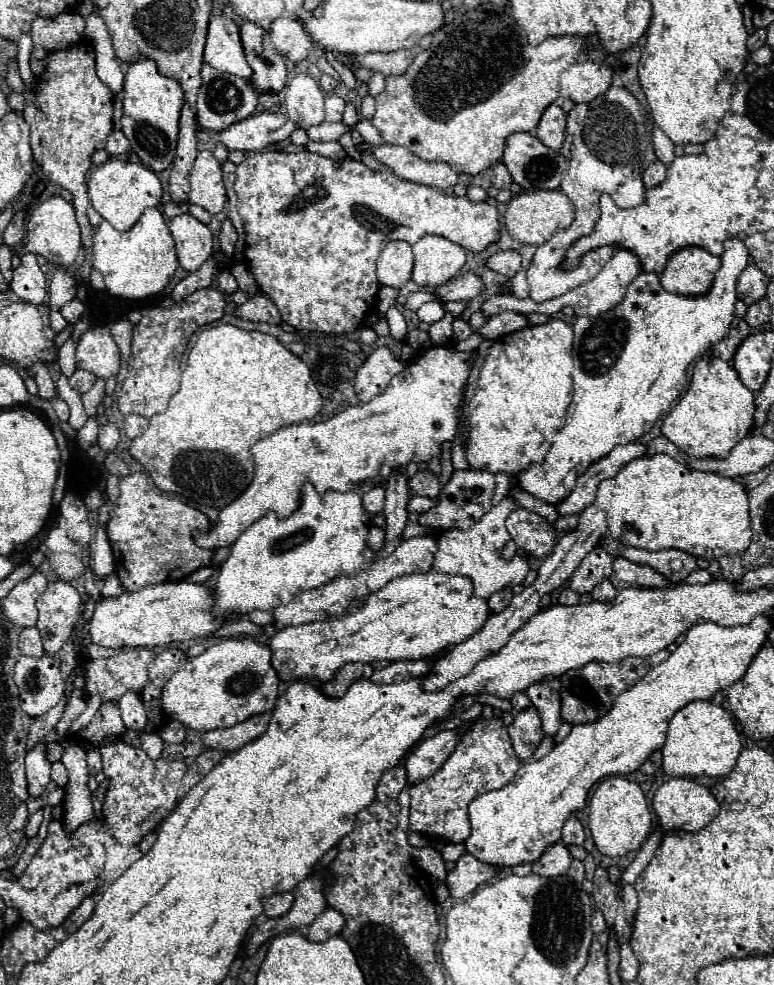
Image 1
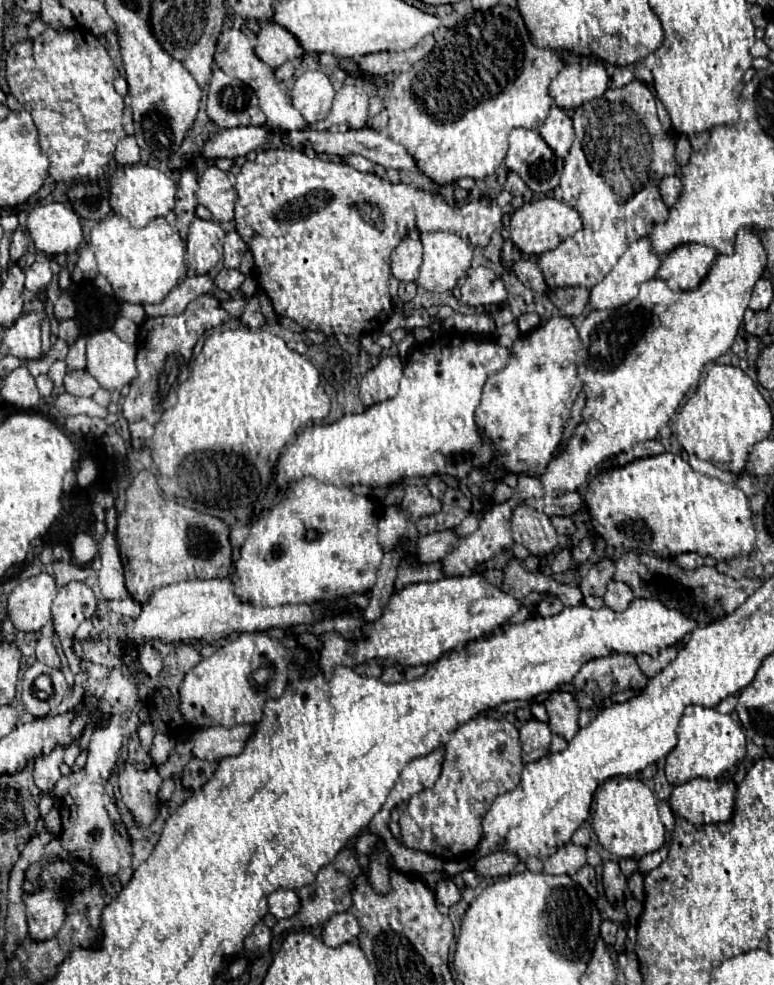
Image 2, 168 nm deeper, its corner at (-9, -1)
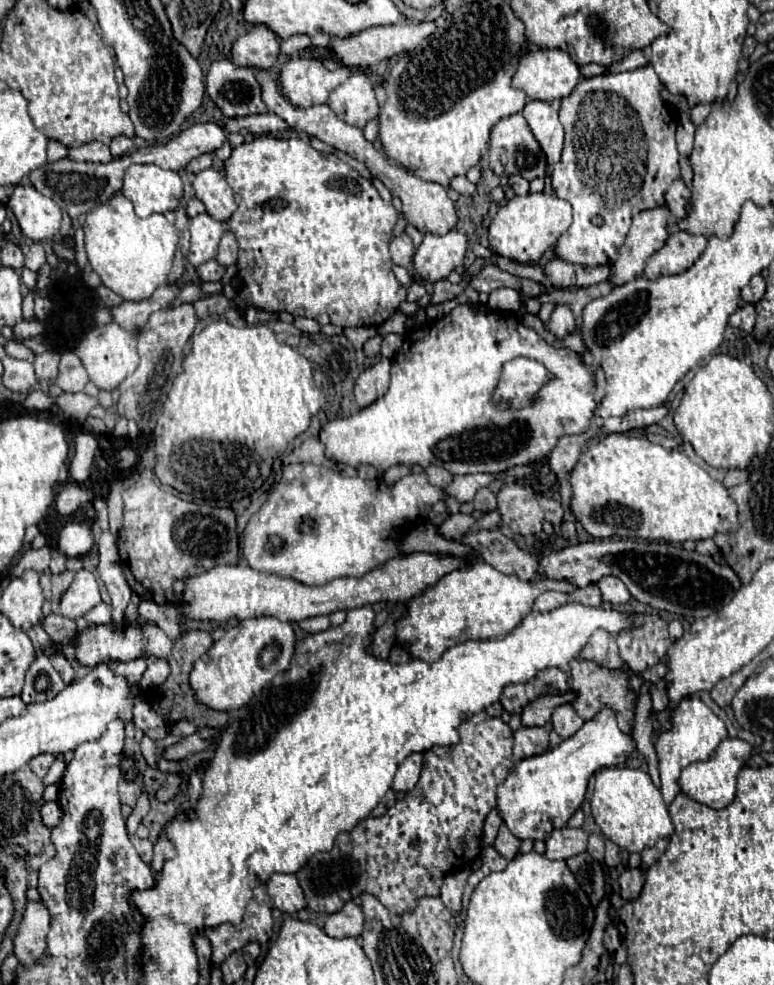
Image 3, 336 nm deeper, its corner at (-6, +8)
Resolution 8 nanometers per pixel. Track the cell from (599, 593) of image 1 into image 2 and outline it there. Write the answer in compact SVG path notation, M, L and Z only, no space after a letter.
M611 580L607 584L607 592L603 596L603 602L607 608L615 610L615 612L623 612L633 600L633 592L631 588L627 588L627 584L623 582L617 582L617 580Z

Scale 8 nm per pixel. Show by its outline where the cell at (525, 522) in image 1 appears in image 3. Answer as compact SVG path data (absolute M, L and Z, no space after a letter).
M506 483L498 493L498 511L502 523L522 537L542 533L544 511L538 505L536 493L518 483Z

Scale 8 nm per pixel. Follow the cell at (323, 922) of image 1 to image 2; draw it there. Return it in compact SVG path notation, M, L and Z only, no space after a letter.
M341 912L335 914L325 926L323 926L323 942L327 946L341 946L345 942L351 942L359 934L359 922L353 912Z

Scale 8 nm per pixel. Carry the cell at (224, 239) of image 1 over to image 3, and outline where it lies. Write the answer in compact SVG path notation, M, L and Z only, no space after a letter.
M226 231L220 239L220 247L218 247L218 263L222 263L224 267L236 263L238 259L238 243L236 243L236 237L232 235L232 231Z

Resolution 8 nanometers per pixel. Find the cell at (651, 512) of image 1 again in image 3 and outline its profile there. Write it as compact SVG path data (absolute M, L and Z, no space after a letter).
M610 433L600 441L594 439L572 469L570 483L574 491L574 499L570 505L572 513L590 535L600 539L622 537L684 543L688 539L702 541L714 537L716 533L734 533L740 529L736 501L730 497L728 489L720 481L712 479L698 463L688 459L684 453L664 449L662 445L654 445L640 437Z

